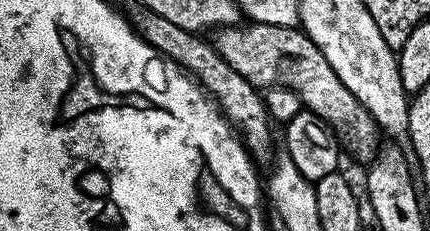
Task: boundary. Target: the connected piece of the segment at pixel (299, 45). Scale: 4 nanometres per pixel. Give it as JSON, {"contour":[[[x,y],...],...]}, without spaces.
{"contour":[[[257,23],[244,26],[235,25],[216,31],[213,43],[221,58],[225,58],[225,62],[229,62],[229,66],[233,66],[241,78],[257,89],[266,90],[274,86],[293,90],[299,95],[304,109],[321,117],[346,151],[348,148],[357,159],[365,162],[375,160],[381,151],[380,128],[365,106],[345,88],[326,61],[325,54],[308,35],[298,27]]]}

